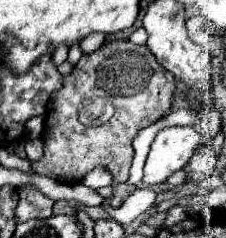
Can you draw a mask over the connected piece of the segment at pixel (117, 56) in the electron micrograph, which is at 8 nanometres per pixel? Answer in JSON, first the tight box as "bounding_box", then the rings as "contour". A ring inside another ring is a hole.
{"bounding_box":[32,40,176,182],"contour":[[[128,40],[106,42],[96,52],[82,56],[74,70],[64,76],[64,86],[50,96],[44,120],[46,148],[44,156],[32,162],[32,170],[60,182],[80,182],[86,172],[102,164],[114,172],[118,182],[126,182],[134,156],[132,140],[142,128],[170,112],[174,86],[176,78],[156,62],[154,54]],[[92,96],[102,96],[114,106],[112,118],[100,126],[80,122],[80,110]]]}

